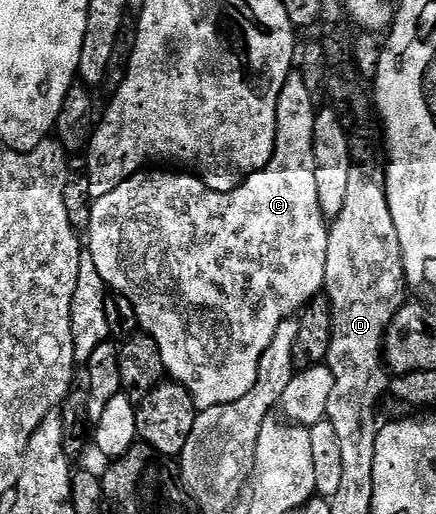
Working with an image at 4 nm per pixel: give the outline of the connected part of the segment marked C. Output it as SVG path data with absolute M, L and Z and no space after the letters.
M293 72L283 84L279 92L277 105L277 139L275 152L268 166L245 179L239 188L231 192L215 192L207 188L200 178L189 172L173 172L164 174L164 169L149 168L144 172L132 174L115 192L107 192L107 196L96 199L91 212L91 220L87 231L87 254L91 264L97 269L97 275L110 291L127 296L131 304L135 304L137 321L140 329L149 334L155 344L159 344L159 352L163 356L166 375L172 381L179 382L187 388L193 397L198 411L215 408L223 404L231 404L235 400L243 400L251 388L255 388L255 380L259 372L259 360L263 360L263 352L267 352L267 344L275 340L275 332L279 324L287 319L300 315L312 298L318 297L325 288L325 273L327 272L327 240L329 226L325 213L319 204L319 188L315 184L315 156L313 155L313 129L315 128L314 91L303 84L301 75Z

